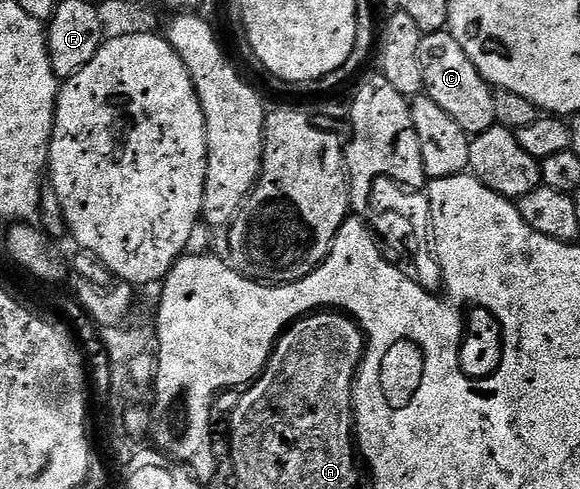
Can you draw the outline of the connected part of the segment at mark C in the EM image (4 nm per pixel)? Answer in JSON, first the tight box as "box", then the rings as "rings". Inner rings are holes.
{"box":[419,30,497,137],"rings":[[[450,30],[426,32],[419,56],[424,92],[430,99],[437,101],[437,105],[441,105],[441,109],[445,109],[445,113],[457,121],[457,125],[461,125],[468,137],[480,135],[485,133],[485,129],[496,126],[497,112],[493,106],[495,91],[485,81],[485,77],[481,77],[477,65],[469,61],[469,53],[461,49],[461,41],[457,41]]]}

